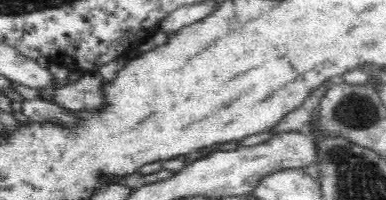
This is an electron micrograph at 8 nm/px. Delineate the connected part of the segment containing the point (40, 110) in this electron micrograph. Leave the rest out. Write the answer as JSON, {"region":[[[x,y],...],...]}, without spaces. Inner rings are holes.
{"region":[[[26,99],[19,104],[21,104],[20,115],[29,117],[38,123],[59,121],[65,127],[72,127],[78,121],[72,110],[64,109],[54,102],[47,102],[45,99]]]}

